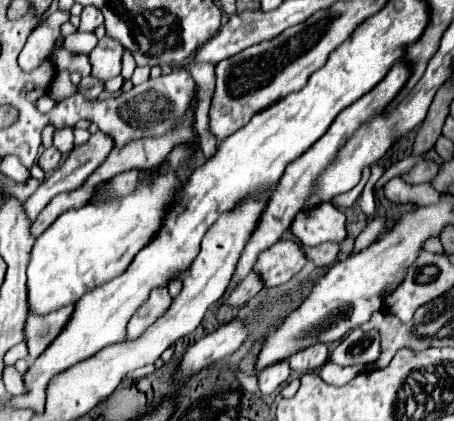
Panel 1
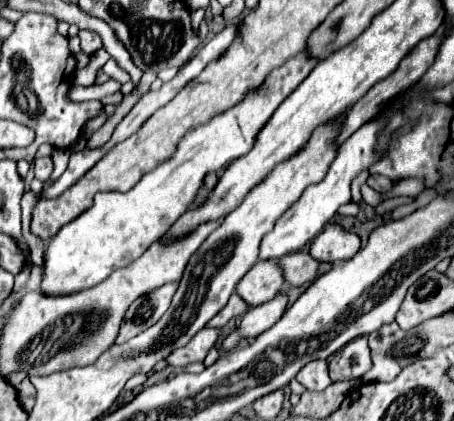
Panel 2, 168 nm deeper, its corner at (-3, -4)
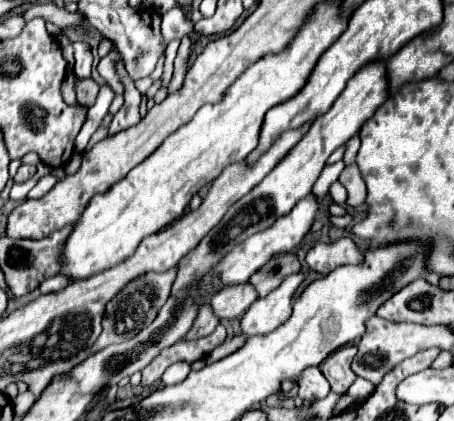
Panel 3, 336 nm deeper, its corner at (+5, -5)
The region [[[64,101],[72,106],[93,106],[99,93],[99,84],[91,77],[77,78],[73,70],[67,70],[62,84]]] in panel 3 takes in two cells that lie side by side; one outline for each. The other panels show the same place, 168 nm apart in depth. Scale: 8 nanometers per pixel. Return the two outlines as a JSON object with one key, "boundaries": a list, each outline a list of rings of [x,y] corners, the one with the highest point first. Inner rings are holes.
{"boundaries":[[[[67,70],[67,74],[63,80],[62,84],[62,96],[64,101],[72,106],[79,106],[76,93],[75,93],[75,73],[73,70]]],[[[91,77],[75,78],[75,93],[79,106],[93,106],[99,93],[99,84]]]]}

